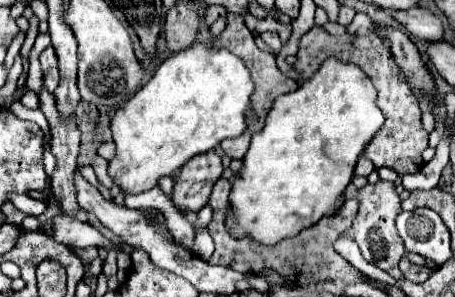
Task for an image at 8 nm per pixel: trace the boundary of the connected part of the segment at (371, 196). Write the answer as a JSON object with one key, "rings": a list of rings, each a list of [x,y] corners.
{"rings":[[[379,180],[375,184],[368,183],[364,189],[356,189],[351,182],[344,191],[344,199],[356,199],[358,201],[358,213],[352,221],[348,235],[354,237],[354,241],[358,243],[362,257],[368,263],[390,273],[394,279],[402,279],[400,269],[398,269],[398,261],[404,253],[404,243],[398,235],[395,224],[395,219],[402,212],[402,207],[401,200],[395,191],[395,183]]]}

